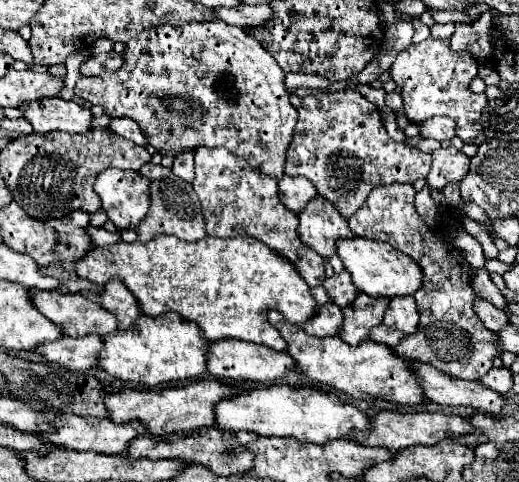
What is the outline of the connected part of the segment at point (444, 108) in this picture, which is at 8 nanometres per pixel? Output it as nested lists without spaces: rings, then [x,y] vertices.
[[[428,37],[422,43],[412,43],[404,49],[396,63],[390,67],[390,75],[404,99],[406,117],[412,121],[426,121],[436,115],[446,115],[456,121],[456,135],[466,143],[484,143],[486,133],[480,123],[482,109],[488,99],[484,93],[470,91],[470,81],[478,75],[478,61],[470,51],[452,51],[450,39]]]

